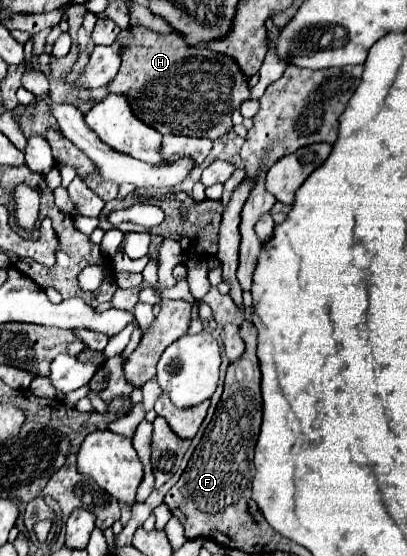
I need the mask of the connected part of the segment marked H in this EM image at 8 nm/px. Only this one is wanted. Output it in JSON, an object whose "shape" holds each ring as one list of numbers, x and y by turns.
{"shape":[[132,26,128,30,122,30,118,38,124,38,128,32,134,36,134,40,128,42,122,50,122,66,116,78,108,84,110,92,122,92,130,96,132,110,136,110,136,116,140,116,140,120,144,120,146,124,152,124,152,128,162,134,182,134,216,140,232,130,232,112,240,106,242,100,250,98,250,78,242,72,234,58,216,54,202,46,188,46,178,36,156,34,144,26]]}

